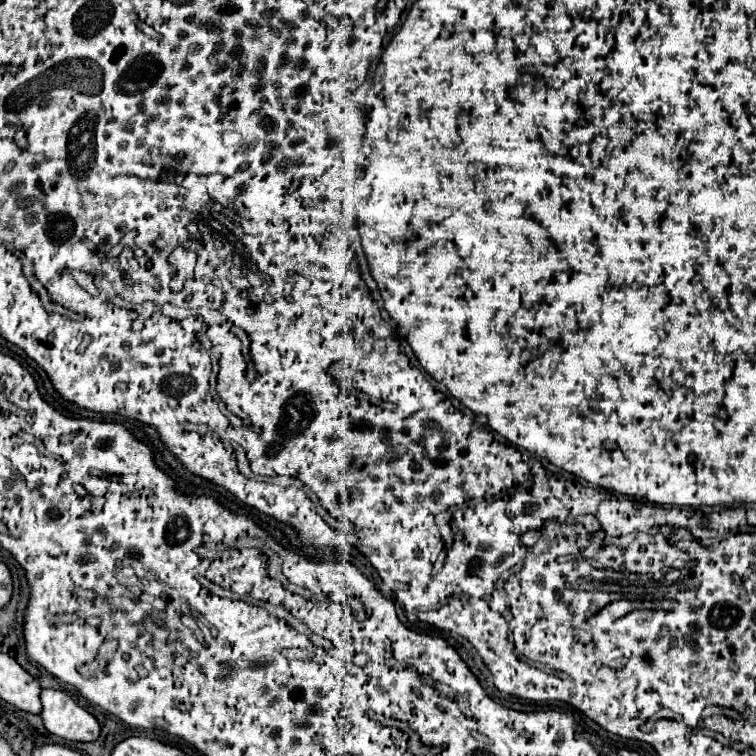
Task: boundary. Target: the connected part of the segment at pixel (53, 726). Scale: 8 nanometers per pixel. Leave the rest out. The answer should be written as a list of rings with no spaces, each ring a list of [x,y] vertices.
[[[43,690],[43,724],[45,728],[65,740],[71,742],[95,742],[101,734],[101,726],[95,716],[77,706],[71,696],[61,690]]]

